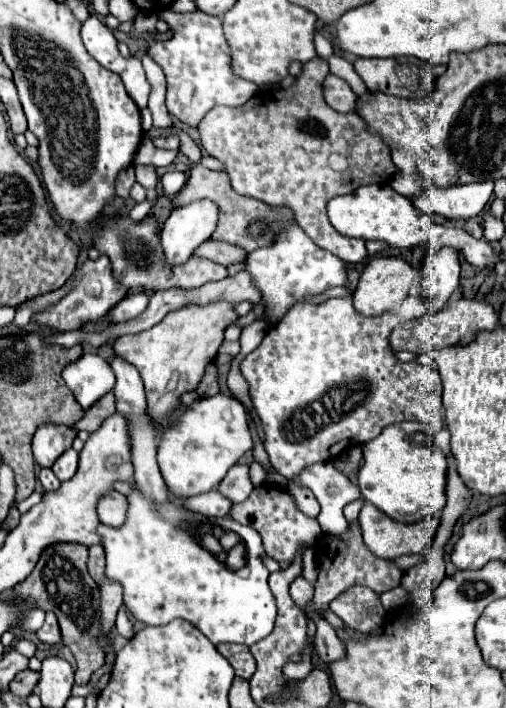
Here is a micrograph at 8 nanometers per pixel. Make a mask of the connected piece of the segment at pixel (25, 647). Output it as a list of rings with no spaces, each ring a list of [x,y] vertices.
[[[22,638],[22,640],[18,640],[18,642],[16,642],[14,650],[16,650],[16,652],[20,652],[20,654],[24,654],[26,658],[32,658],[32,656],[36,654],[36,650],[38,650],[38,648],[36,648],[36,644],[34,644],[34,642],[30,642],[30,640],[24,640],[24,638]]]

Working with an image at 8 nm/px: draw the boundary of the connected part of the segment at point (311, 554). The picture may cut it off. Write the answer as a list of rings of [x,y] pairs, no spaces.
[[[308,548],[308,550],[304,552],[302,564],[304,564],[302,576],[304,576],[310,584],[314,584],[316,578],[318,578],[318,562],[316,562],[316,550],[314,550],[314,548]]]

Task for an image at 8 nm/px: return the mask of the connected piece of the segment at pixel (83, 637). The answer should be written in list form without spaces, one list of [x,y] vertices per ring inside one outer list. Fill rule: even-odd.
[[[58,542],[48,546],[32,570],[32,574],[12,588],[14,600],[22,606],[40,608],[44,612],[54,612],[60,622],[62,642],[70,648],[76,658],[76,684],[86,686],[92,672],[102,666],[104,646],[100,644],[106,636],[100,622],[100,590],[86,568],[88,546],[78,542]]]

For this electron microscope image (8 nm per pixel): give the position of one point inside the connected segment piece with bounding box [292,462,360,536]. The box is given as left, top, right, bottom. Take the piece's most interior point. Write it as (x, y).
(333, 490)

